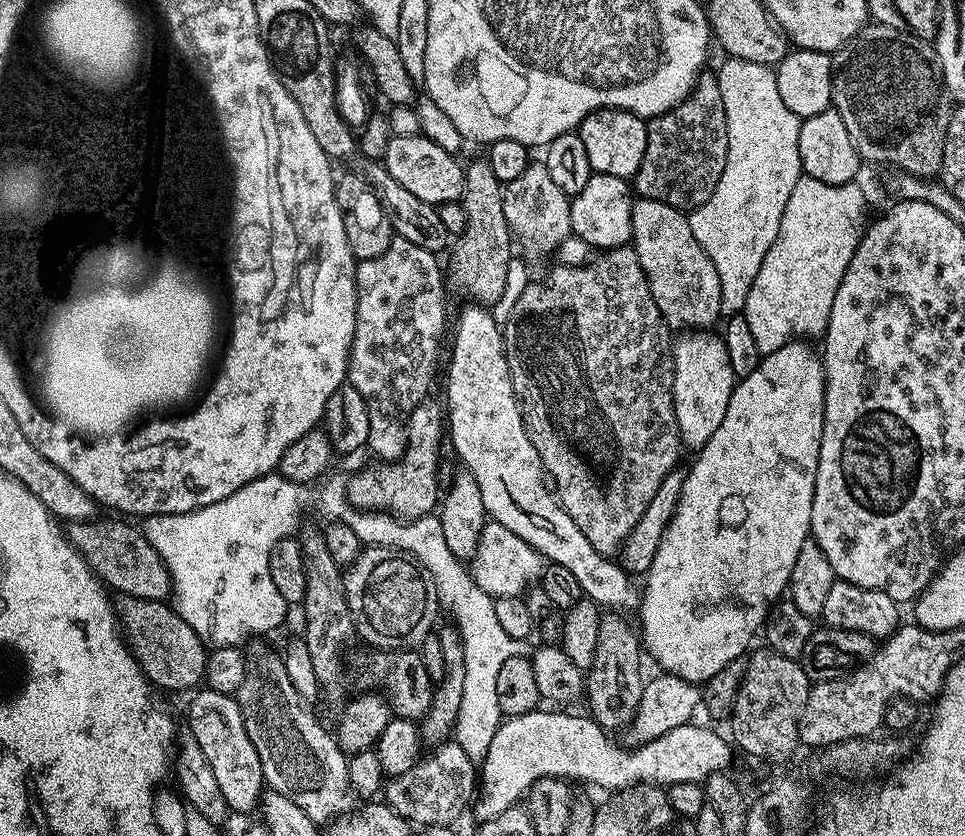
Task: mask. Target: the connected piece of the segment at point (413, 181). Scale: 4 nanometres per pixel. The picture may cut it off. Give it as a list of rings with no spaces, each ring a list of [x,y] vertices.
[[[423,134],[410,137],[393,135],[392,141],[386,146],[386,154],[382,163],[388,173],[396,181],[406,186],[410,194],[422,198],[422,202],[435,204],[454,203],[459,201],[464,194],[464,168],[457,157],[446,154],[438,142],[430,142]]]

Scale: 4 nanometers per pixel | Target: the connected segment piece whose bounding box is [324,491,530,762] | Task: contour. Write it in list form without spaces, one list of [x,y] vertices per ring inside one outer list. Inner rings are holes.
[[[343,491],[332,492],[325,498],[324,512],[333,521],[349,524],[364,546],[377,544],[380,548],[392,548],[388,550],[407,554],[432,575],[439,607],[452,608],[450,620],[462,638],[462,654],[466,656],[466,682],[462,685],[462,706],[458,710],[454,742],[466,750],[471,760],[483,762],[502,723],[498,706],[498,673],[509,658],[529,655],[529,641],[515,640],[506,634],[494,610],[494,598],[472,580],[465,561],[457,559],[446,546],[439,515],[429,514],[419,516],[417,520],[403,521],[387,512],[366,512],[353,508]]]

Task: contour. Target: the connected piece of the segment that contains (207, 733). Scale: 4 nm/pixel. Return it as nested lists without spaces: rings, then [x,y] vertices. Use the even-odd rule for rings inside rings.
[[[205,687],[197,691],[192,698],[188,704],[187,731],[198,742],[202,754],[206,754],[210,761],[210,766],[214,769],[214,778],[222,789],[229,809],[233,813],[255,813],[260,797],[266,791],[264,771],[258,758],[258,750],[254,750],[254,742],[250,742],[250,734],[246,734],[246,722],[242,722],[242,710],[235,695],[227,696]]]

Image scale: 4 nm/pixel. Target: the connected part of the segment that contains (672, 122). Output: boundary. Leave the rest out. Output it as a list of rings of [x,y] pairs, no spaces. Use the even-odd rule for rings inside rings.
[[[705,70],[696,79],[691,94],[678,107],[671,108],[660,116],[651,117],[646,138],[646,154],[642,158],[642,166],[634,177],[635,195],[645,200],[666,202],[681,210],[702,206],[702,202],[706,202],[706,198],[714,194],[714,186],[718,186],[718,178],[722,178],[727,149],[726,110],[722,102],[722,90],[718,90],[715,75]]]

